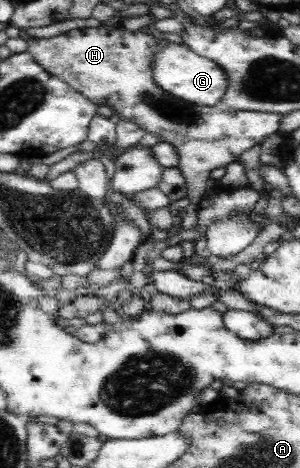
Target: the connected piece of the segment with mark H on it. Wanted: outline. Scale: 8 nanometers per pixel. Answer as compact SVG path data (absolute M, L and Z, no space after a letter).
M100 25L71 29L55 37L27 37L24 41L28 52L45 71L82 93L97 108L105 106L112 109L120 121L134 123L145 133L158 137L159 142L168 143L173 147L177 156L176 166L181 170L186 183L186 198L189 203L199 205L203 201L211 183L208 178L211 171L235 162L243 151L261 144L267 135L278 133L278 119L281 115L260 111L235 111L231 108L221 108L221 105L215 107L197 105L163 90L153 76L155 71L153 57L161 53L165 47L171 46L172 42L165 37L156 37L152 33L147 33L143 28L133 32L122 26Z

